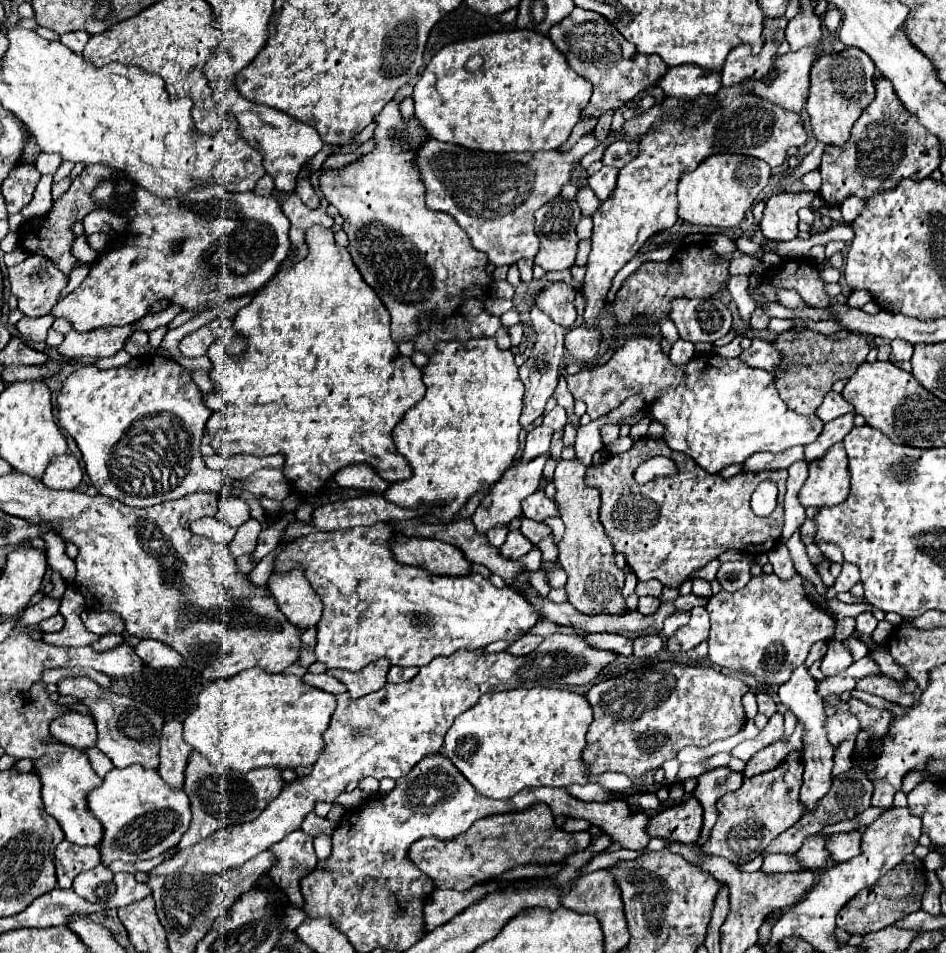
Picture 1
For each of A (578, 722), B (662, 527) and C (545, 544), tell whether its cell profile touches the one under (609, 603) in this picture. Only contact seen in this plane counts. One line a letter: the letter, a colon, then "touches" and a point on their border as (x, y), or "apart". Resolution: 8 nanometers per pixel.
A: apart
B: touches (599, 510)
C: touches (558, 552)

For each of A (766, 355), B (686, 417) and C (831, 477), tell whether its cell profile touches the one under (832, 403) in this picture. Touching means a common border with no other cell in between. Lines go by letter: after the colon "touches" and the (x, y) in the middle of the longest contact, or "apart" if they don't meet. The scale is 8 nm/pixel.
A: apart
B: touches (820, 418)
C: apart

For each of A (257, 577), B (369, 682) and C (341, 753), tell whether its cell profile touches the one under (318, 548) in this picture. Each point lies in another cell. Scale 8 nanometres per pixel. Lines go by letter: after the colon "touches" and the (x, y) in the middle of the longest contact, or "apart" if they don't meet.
A: touches (272, 561)
B: touches (363, 666)
C: touches (451, 654)

